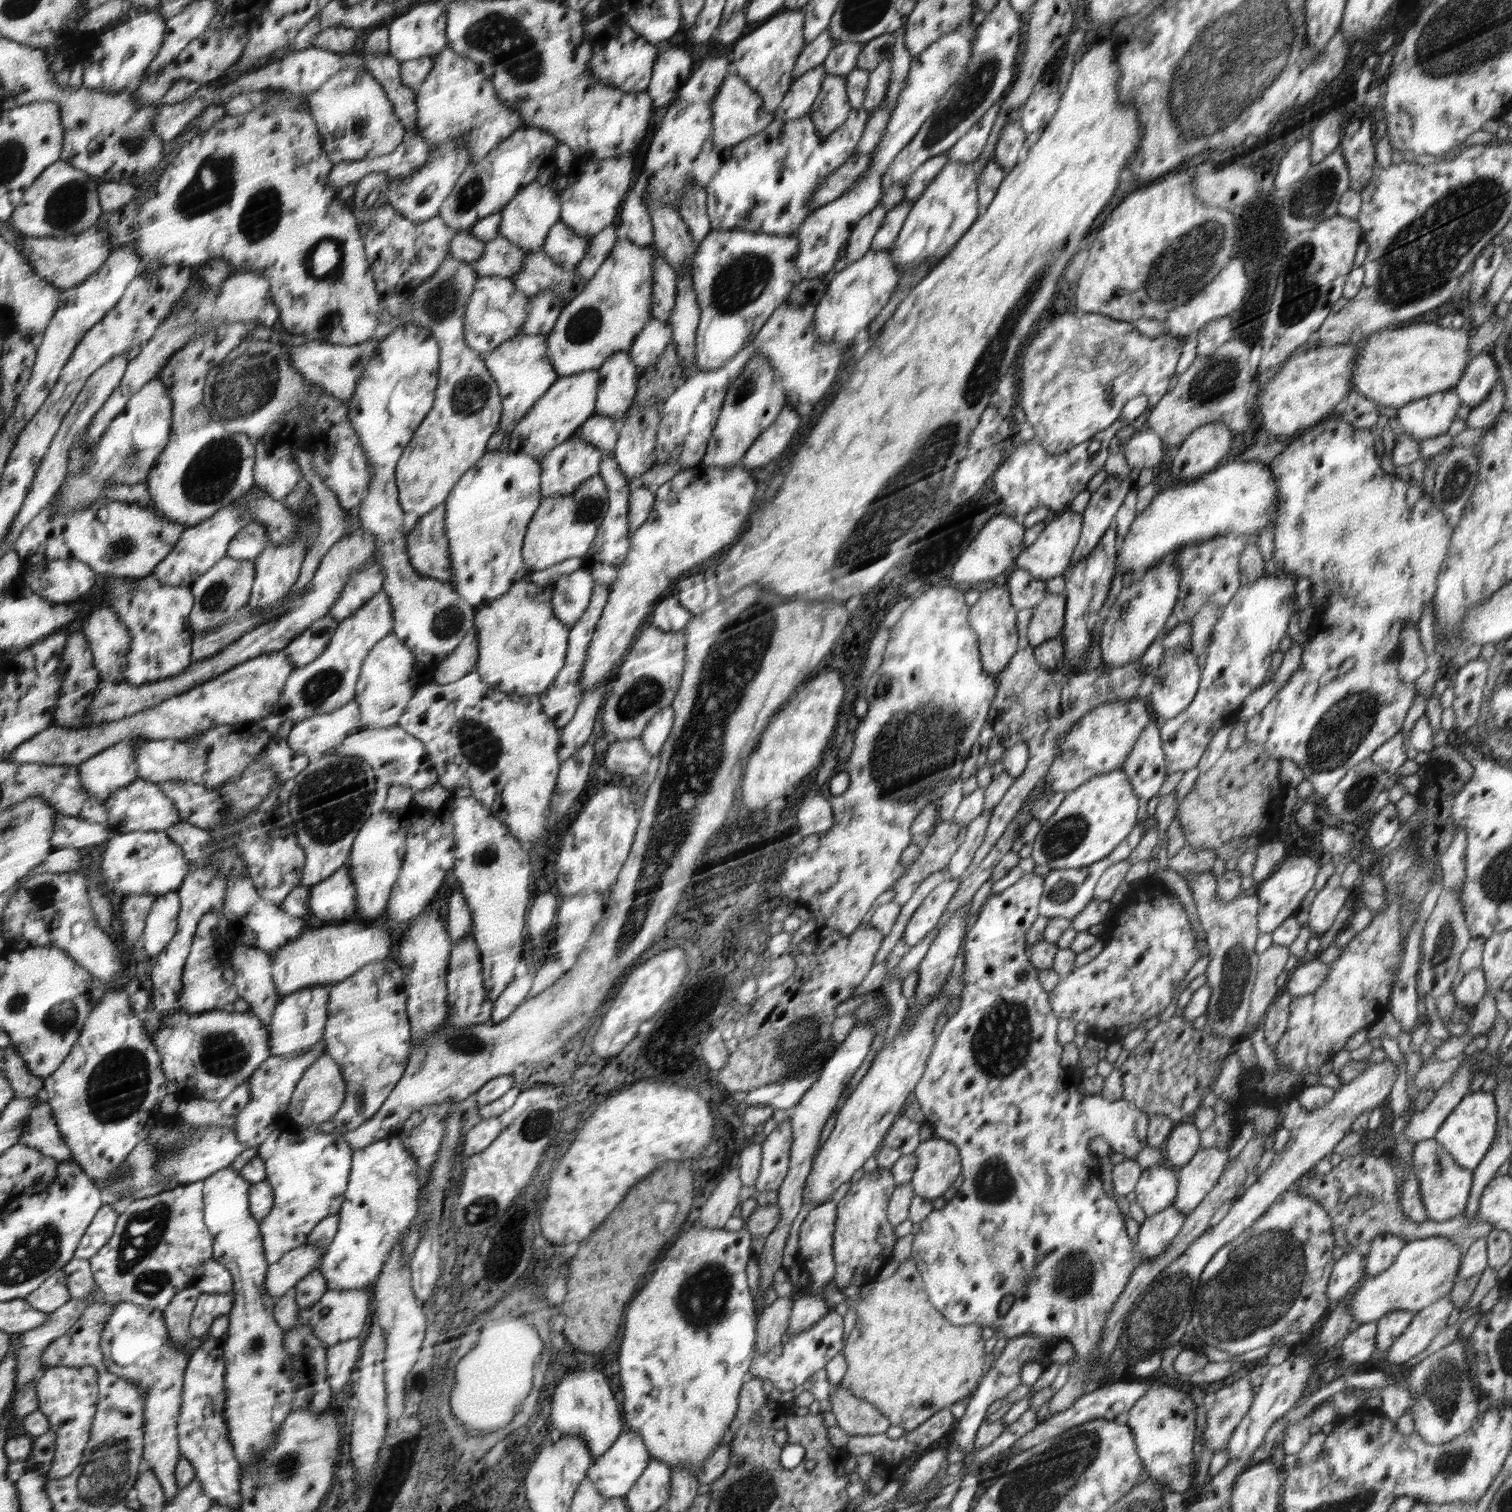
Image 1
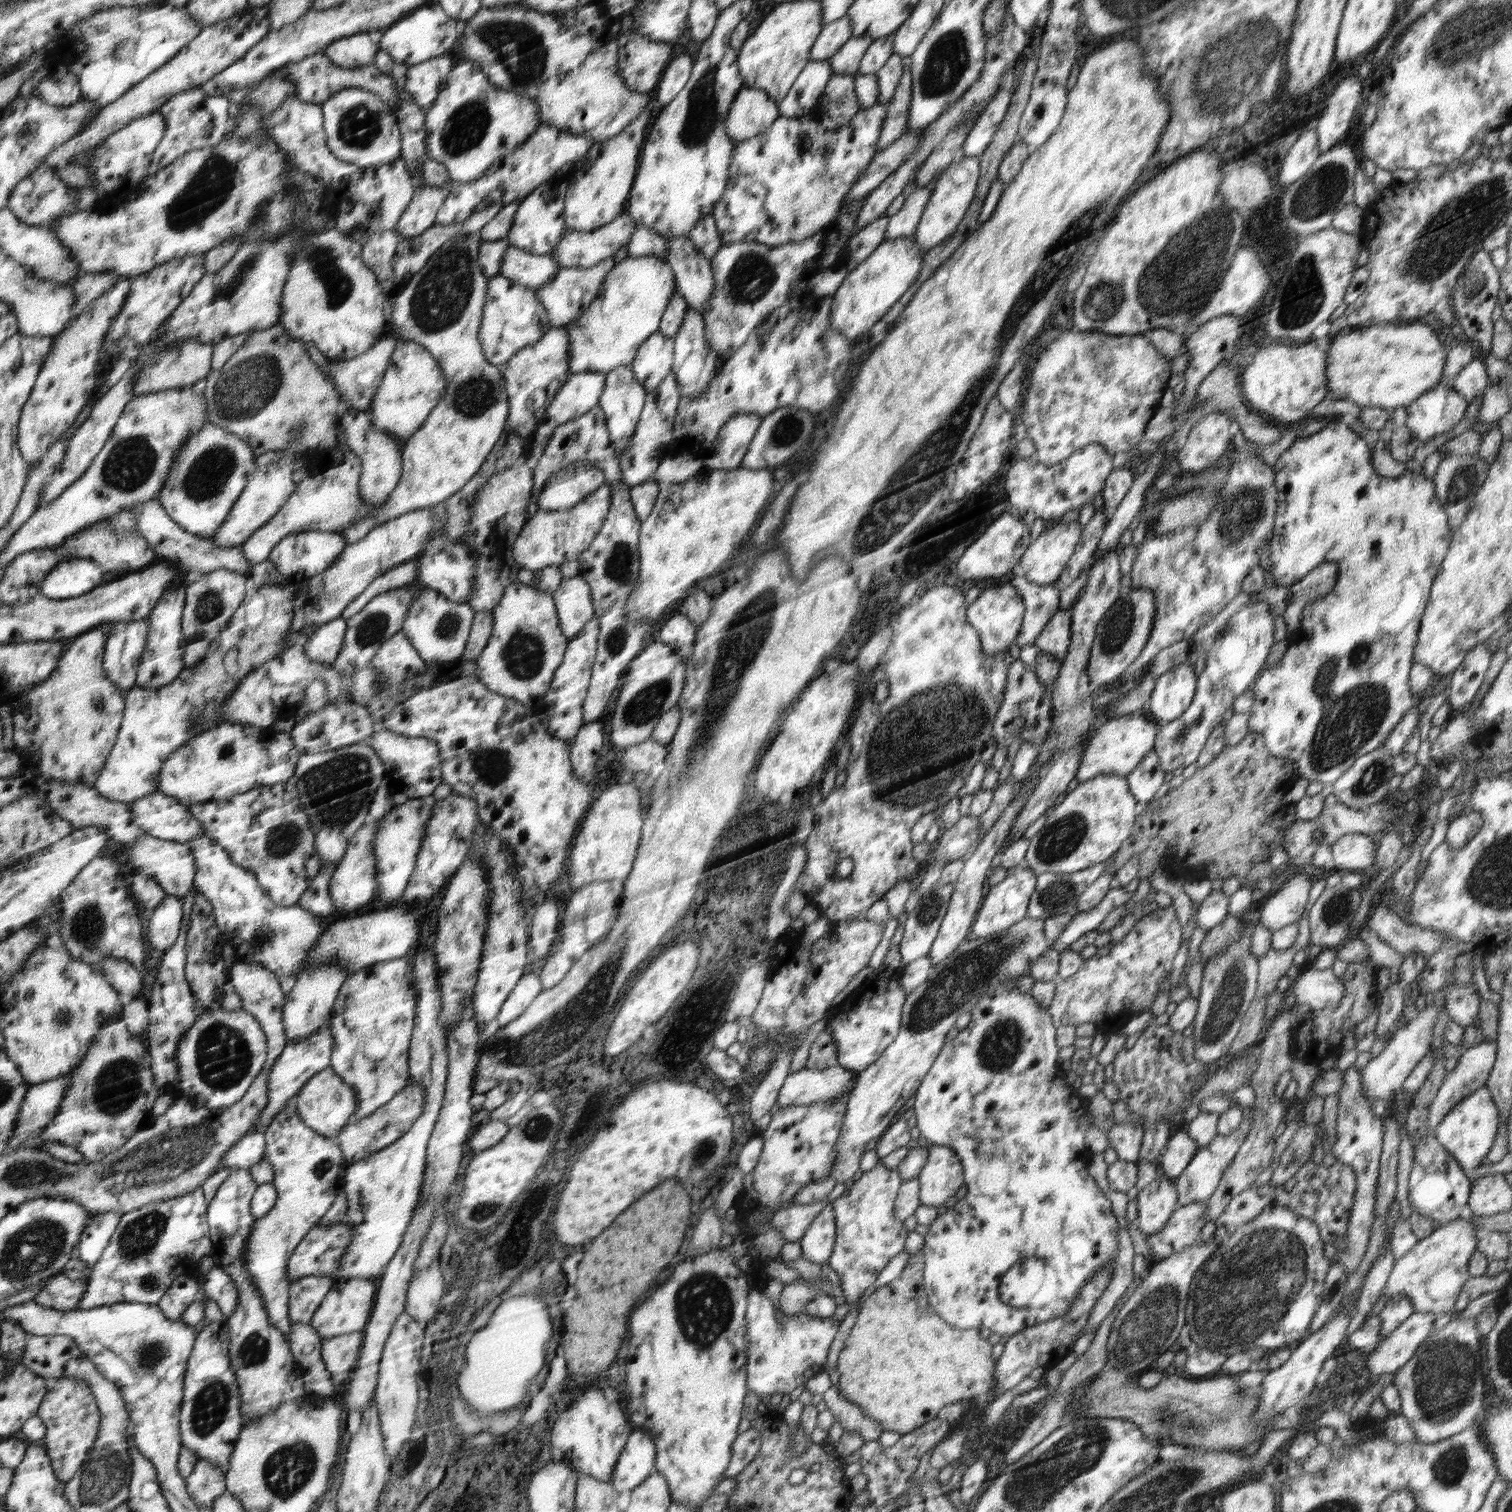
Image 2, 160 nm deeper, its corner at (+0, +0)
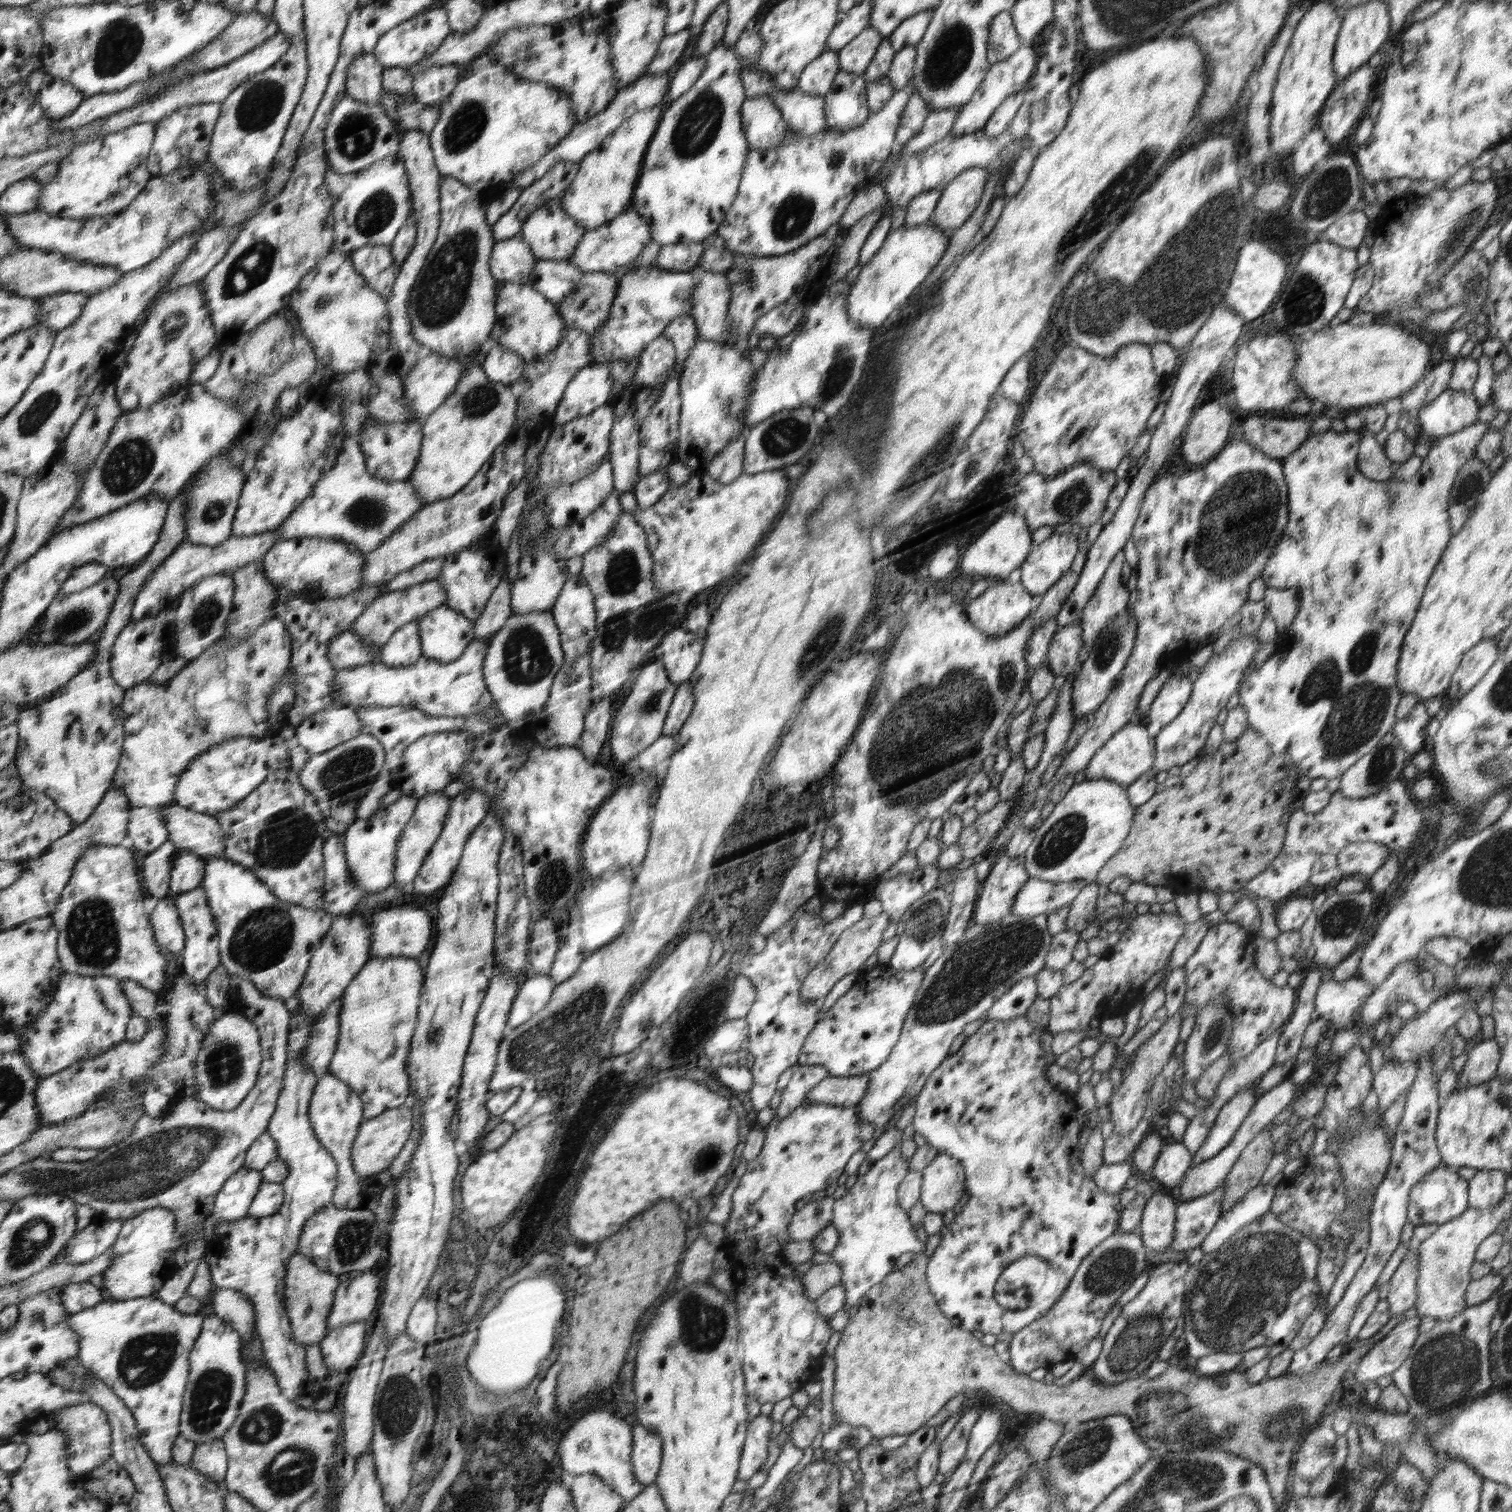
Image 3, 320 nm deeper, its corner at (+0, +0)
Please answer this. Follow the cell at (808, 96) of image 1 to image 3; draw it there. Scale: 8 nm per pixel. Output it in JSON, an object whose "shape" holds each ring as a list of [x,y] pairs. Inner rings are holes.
{"shape":[[[825,49],[806,66],[796,88],[806,94],[824,96],[830,92],[838,72],[837,51]]]}

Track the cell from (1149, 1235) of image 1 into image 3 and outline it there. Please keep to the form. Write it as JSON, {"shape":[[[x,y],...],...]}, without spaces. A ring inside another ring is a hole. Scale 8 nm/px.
{"shape":[[[1224,1184],[1212,1192],[1183,1202],[1175,1210],[1175,1237],[1169,1248],[1190,1252],[1198,1246],[1223,1215]]]}

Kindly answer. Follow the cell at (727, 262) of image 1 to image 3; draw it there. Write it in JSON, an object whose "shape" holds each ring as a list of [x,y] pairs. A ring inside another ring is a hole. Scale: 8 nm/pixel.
{"shape":[[[839,223],[833,224],[825,233],[807,242],[804,246],[780,256],[746,256],[734,253],[731,269],[725,278],[731,286],[731,302],[729,305],[729,344],[736,338],[744,338],[750,334],[755,322],[773,307],[786,302],[801,288],[807,288],[816,279],[821,269],[821,258],[838,236]]]}

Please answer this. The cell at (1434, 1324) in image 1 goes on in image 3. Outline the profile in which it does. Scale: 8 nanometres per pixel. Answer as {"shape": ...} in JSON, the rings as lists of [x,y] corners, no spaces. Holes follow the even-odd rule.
{"shape":[[[1417,1314],[1409,1316],[1377,1342],[1360,1359],[1357,1369],[1353,1372],[1355,1380],[1368,1385],[1398,1370],[1420,1334],[1418,1332],[1420,1319]]]}

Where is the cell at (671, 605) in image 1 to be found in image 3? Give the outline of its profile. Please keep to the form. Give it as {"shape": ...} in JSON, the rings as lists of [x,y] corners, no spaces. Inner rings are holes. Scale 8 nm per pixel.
{"shape":[[[682,625],[663,636],[658,655],[665,663],[670,682],[680,686],[689,680],[700,662],[704,645],[702,633],[688,632]]]}

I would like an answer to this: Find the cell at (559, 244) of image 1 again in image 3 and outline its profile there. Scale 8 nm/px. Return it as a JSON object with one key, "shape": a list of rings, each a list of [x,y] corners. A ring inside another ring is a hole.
{"shape":[[[627,211],[620,217],[614,218],[606,225],[600,225],[592,230],[586,230],[581,238],[581,244],[576,247],[569,262],[582,272],[610,272],[621,274],[638,258],[643,248],[651,241],[650,223],[634,212]]]}

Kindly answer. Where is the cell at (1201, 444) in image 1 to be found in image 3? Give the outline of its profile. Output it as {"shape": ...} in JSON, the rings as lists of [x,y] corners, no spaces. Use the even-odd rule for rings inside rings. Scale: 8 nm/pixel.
{"shape":[[[1218,400],[1196,409],[1183,433],[1182,454],[1192,466],[1202,466],[1224,450],[1233,434],[1233,411]]]}

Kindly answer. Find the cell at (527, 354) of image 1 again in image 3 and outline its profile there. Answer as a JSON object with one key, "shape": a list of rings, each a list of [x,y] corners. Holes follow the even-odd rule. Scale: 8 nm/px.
{"shape":[[[567,327],[565,338],[559,348],[545,354],[540,360],[525,363],[524,372],[518,380],[522,391],[520,392],[521,404],[518,407],[517,423],[522,424],[524,428],[530,422],[531,416],[554,413],[565,394],[565,388],[573,380],[573,376],[592,362],[591,336],[579,328]]]}

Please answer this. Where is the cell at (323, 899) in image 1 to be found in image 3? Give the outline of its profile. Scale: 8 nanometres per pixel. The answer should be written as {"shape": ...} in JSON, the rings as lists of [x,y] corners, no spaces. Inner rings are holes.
{"shape":[[[401,793],[399,799],[384,808],[378,810],[372,816],[365,819],[356,819],[346,829],[343,836],[344,849],[347,856],[347,863],[353,883],[362,891],[370,894],[378,894],[392,885],[395,867],[396,845],[400,833],[406,828],[410,817],[414,814],[418,799],[414,796]]]}

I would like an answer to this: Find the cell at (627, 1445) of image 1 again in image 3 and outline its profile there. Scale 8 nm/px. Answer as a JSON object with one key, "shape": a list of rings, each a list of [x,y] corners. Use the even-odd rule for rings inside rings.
{"shape":[[[634,1424],[633,1470],[635,1477],[644,1484],[653,1484],[660,1473],[664,1444],[657,1435],[640,1424]]]}

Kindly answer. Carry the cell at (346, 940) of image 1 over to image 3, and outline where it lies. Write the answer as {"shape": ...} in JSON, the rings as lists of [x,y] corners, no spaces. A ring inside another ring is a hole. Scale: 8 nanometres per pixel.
{"shape":[[[400,906],[377,910],[368,916],[370,921],[371,950],[369,961],[374,959],[420,956],[428,946],[428,914],[422,908]]]}

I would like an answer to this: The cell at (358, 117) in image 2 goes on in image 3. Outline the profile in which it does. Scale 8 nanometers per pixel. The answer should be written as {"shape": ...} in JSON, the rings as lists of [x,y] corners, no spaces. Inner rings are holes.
{"shape":[[[346,93],[333,109],[325,130],[325,157],[329,166],[344,175],[368,169],[370,165],[399,152],[401,139],[397,136],[397,130],[398,126],[382,104],[360,102]]]}

